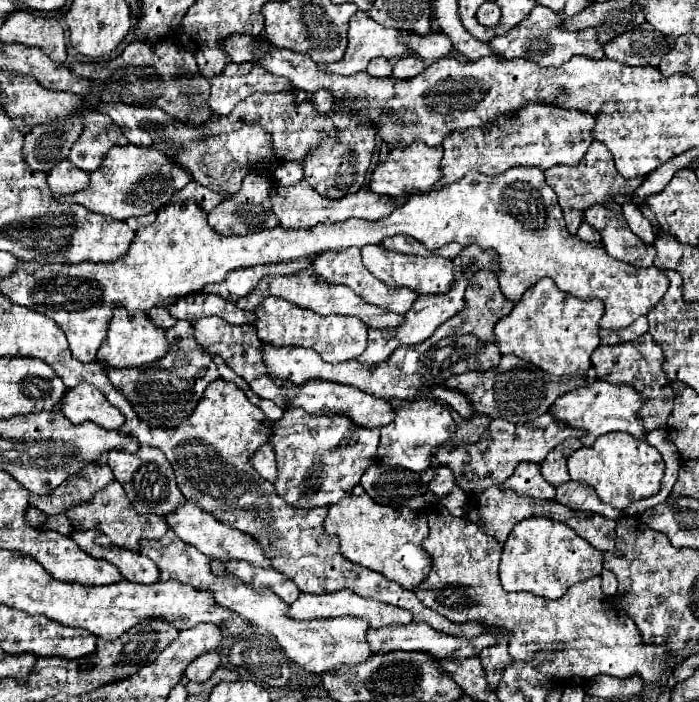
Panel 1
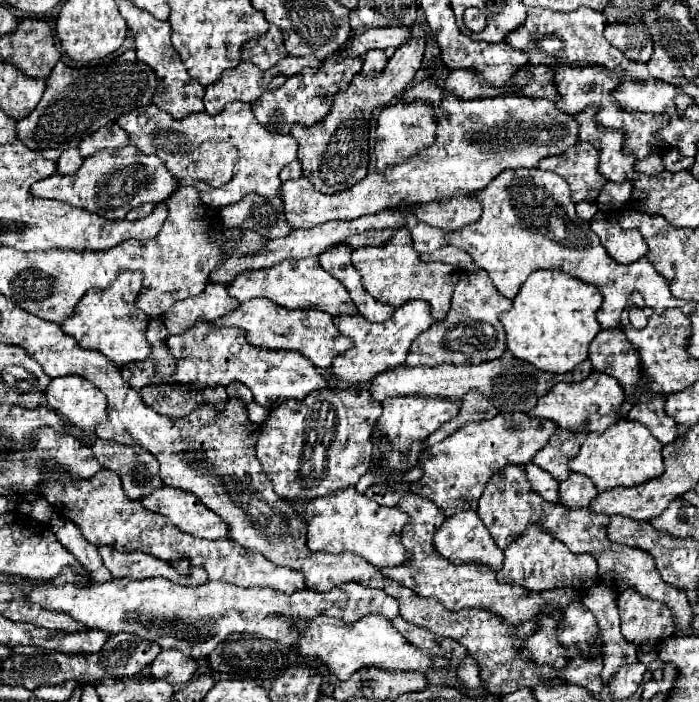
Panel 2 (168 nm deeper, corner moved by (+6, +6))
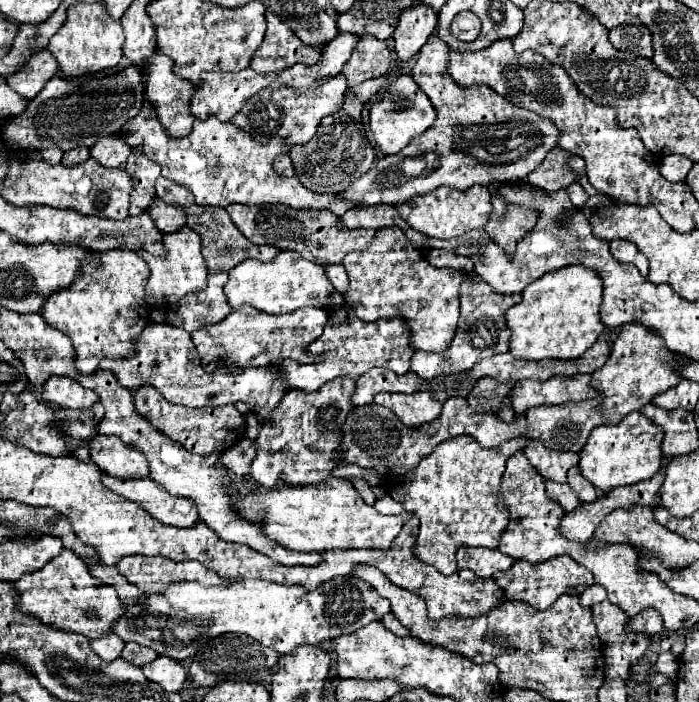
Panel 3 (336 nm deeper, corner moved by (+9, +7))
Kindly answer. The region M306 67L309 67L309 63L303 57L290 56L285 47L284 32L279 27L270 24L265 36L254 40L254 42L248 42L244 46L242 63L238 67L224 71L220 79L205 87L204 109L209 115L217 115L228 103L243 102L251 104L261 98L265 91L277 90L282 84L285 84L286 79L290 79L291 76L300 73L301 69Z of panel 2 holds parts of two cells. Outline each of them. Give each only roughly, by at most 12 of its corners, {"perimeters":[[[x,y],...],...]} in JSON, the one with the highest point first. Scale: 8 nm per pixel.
{"perimeters":[[[270,24],[244,46],[242,60],[269,70],[290,53],[284,32]],[[283,58],[269,70],[242,60],[205,87],[204,109],[217,115],[228,103],[251,104],[265,91],[309,67]]]}

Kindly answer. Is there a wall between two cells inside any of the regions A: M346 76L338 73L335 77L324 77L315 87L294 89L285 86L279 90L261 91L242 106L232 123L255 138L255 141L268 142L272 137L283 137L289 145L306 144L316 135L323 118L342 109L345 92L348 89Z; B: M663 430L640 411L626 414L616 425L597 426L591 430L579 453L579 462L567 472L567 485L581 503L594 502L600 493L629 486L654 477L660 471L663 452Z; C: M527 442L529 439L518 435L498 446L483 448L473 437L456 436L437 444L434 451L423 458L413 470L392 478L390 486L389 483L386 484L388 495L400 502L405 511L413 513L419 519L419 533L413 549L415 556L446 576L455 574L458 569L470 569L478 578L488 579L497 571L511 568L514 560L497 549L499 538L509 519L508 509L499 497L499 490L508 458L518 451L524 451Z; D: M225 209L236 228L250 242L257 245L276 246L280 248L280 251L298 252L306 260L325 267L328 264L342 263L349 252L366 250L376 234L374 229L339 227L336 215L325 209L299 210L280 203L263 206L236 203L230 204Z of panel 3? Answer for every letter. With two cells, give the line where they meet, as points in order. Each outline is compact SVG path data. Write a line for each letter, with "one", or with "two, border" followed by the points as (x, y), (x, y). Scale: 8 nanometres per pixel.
A: one
B: two, border (577, 464), (580, 472), (600, 492)
C: two, border (496, 549), (480, 545), (461, 545), (454, 554), (456, 565), (459, 568)
D: one

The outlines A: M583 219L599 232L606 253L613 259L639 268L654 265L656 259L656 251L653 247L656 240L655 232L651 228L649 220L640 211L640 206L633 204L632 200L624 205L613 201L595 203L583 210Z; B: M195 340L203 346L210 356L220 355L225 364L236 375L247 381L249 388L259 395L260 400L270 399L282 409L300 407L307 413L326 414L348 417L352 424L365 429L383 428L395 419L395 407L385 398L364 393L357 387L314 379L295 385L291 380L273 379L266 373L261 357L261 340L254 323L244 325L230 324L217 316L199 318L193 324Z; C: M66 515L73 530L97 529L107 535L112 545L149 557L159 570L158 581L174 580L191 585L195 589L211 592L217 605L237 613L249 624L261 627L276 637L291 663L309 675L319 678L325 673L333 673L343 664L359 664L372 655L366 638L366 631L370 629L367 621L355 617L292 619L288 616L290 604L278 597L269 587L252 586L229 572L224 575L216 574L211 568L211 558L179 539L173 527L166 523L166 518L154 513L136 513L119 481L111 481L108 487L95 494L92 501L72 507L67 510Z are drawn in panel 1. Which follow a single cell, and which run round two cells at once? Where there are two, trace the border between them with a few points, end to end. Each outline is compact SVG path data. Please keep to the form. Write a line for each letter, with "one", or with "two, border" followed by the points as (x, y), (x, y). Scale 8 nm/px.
A: two, border (622, 205), (622, 214), (628, 226), (647, 245), (652, 246)
B: one
C: two, border (168, 526), (159, 538), (144, 538), (138, 545), (138, 551)

